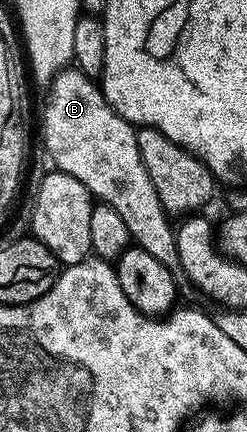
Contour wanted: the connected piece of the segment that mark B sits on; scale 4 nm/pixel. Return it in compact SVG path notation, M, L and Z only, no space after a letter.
M65 69L56 74L48 91L48 104L44 107L44 147L53 159L55 170L65 171L70 177L78 177L82 185L101 204L112 206L118 211L118 217L126 221L126 229L130 229L132 243L146 249L156 260L162 261L166 269L176 273L180 271L180 258L176 244L176 227L173 220L162 209L162 201L158 201L158 189L154 189L154 181L150 181L150 173L146 165L142 165L142 153L136 140L137 128L127 123L121 115L104 99L104 92L94 82L93 76L85 75L79 69Z

